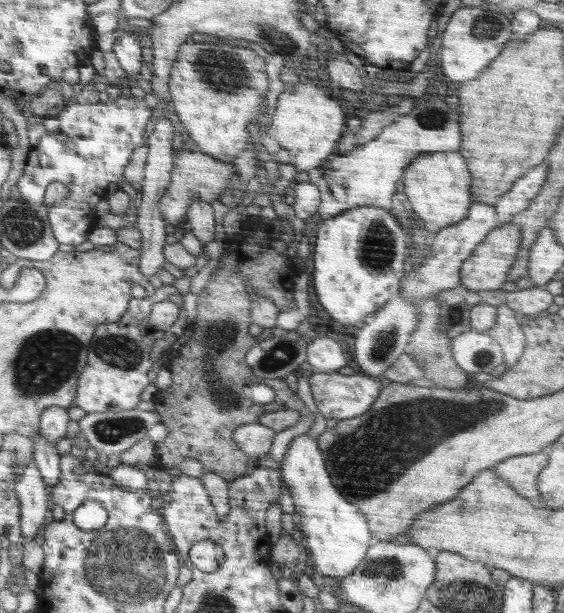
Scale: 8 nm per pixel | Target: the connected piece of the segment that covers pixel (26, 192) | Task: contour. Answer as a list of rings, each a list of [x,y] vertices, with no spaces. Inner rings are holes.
[[[122,94],[117,99],[109,98],[106,103],[80,105],[74,100],[63,107],[57,115],[41,119],[48,135],[32,147],[27,156],[24,174],[17,186],[20,197],[32,206],[44,206],[53,229],[54,237],[64,245],[80,245],[88,241],[90,230],[98,218],[96,204],[108,197],[110,181],[120,182],[124,177],[124,165],[130,163],[134,149],[144,145],[144,131],[150,125],[150,107],[134,96]],[[62,132],[68,136],[68,143],[60,143],[52,134]],[[52,181],[66,185],[68,195],[60,203],[46,205],[45,189]]]

